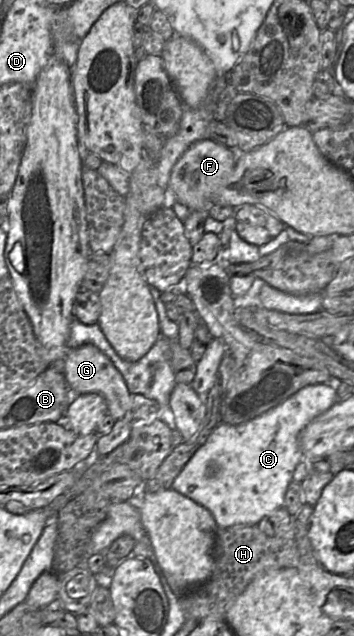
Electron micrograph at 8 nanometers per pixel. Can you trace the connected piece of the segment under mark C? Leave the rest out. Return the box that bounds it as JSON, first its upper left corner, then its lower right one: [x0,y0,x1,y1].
[171,380,338,528]

